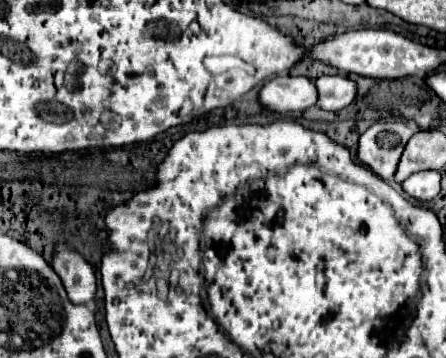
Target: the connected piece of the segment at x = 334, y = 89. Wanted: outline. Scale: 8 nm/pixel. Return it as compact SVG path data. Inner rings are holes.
M320 76L316 78L316 88L320 92L318 108L332 112L350 106L358 96L356 82L348 76Z

